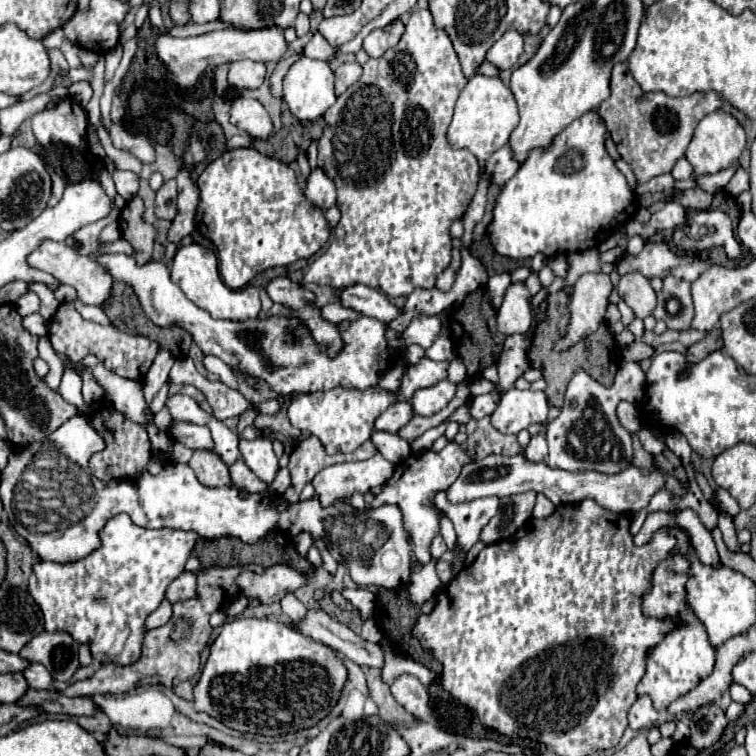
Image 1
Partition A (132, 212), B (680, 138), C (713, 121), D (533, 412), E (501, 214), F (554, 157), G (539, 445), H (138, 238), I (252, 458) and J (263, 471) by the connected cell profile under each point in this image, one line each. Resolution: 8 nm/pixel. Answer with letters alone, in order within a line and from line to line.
A H
B
C
D
E F
G
I J

